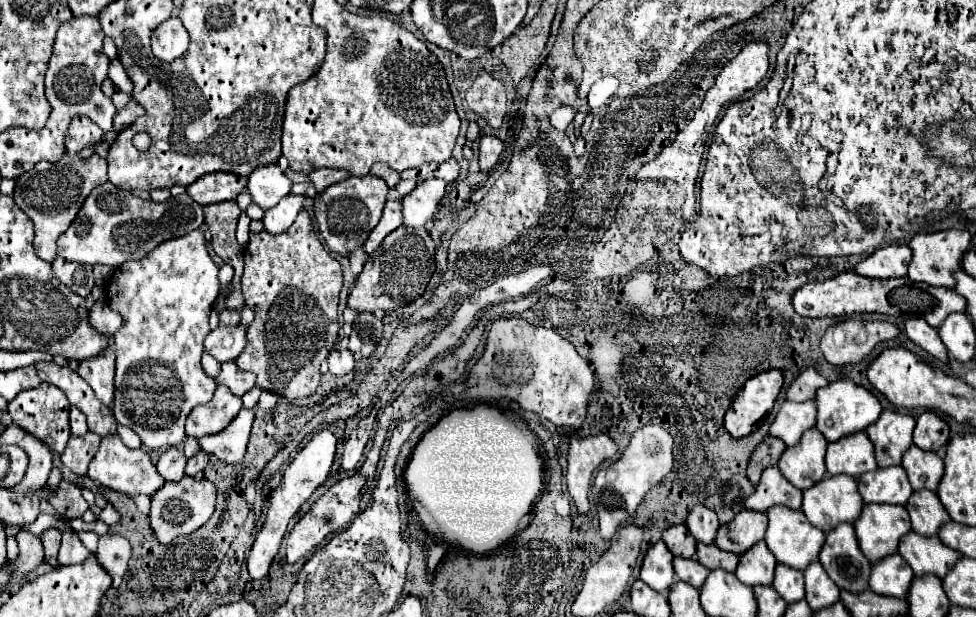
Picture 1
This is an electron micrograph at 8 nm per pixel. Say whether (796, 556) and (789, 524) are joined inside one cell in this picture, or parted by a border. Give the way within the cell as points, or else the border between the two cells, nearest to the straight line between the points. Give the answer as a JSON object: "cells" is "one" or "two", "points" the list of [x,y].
{"cells":"one","points":[[789,540]]}

